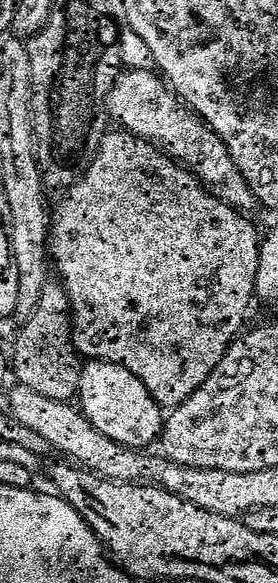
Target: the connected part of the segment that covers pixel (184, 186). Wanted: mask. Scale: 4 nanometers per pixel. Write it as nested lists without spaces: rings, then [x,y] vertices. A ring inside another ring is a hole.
[[[117,131],[103,134],[94,157],[93,152],[89,157],[90,165],[61,193],[63,196],[59,198],[58,205],[55,208],[53,205],[52,219],[48,224],[48,256],[52,261],[53,271],[54,268],[58,271],[57,279],[65,290],[66,297],[70,299],[70,340],[74,344],[74,351],[82,358],[107,360],[124,366],[124,370],[132,370],[132,374],[136,374],[136,378],[144,382],[148,394],[152,394],[159,408],[169,410],[187,400],[202,385],[204,378],[212,374],[212,370],[226,353],[230,341],[235,339],[236,333],[243,327],[242,315],[254,296],[260,232],[258,234],[254,229],[253,222],[246,214],[208,190],[206,184],[190,168],[167,156],[155,143],[130,131]]]

